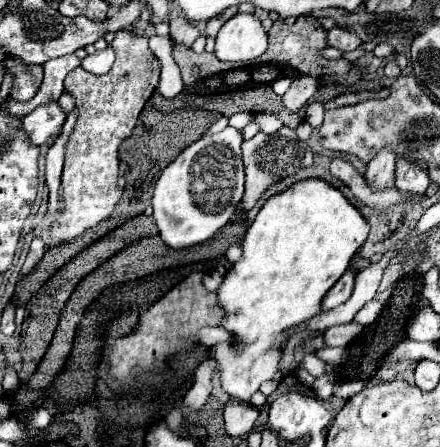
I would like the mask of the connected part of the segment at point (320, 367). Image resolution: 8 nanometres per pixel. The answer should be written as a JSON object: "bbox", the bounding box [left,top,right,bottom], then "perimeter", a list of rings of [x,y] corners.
{"bbox":[303,354,325,378],"perimeter":[[[315,354],[307,356],[305,362],[303,362],[303,366],[305,366],[305,370],[307,370],[311,376],[315,376],[315,378],[319,378],[319,376],[325,374],[325,362],[319,360]]]}

